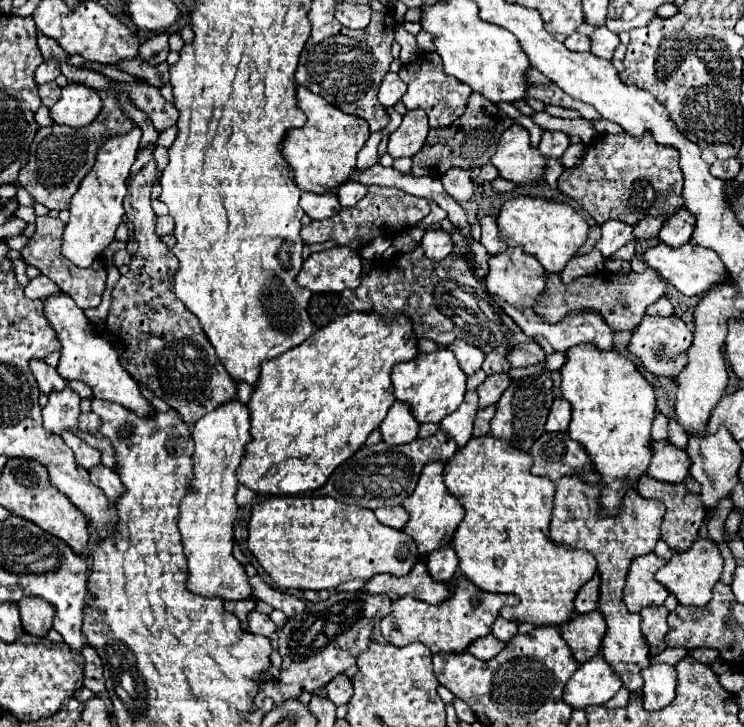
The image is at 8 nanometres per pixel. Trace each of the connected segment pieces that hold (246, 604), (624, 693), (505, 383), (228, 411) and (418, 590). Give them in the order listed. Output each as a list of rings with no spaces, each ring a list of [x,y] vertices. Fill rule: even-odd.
[[[244,600],[244,602],[224,602],[224,608],[226,608],[228,612],[232,612],[232,614],[236,614],[236,616],[240,618],[240,622],[242,622],[244,630],[246,630],[246,626],[248,626],[246,616],[248,616],[248,612],[252,612],[256,606],[254,606],[254,602]]]
[[[621,687],[616,696],[604,704],[604,706],[610,709],[625,708],[628,704],[629,697],[630,692],[625,687]]]
[[[492,374],[492,376],[488,376],[482,382],[482,386],[478,386],[478,390],[476,390],[478,396],[480,396],[480,408],[496,404],[508,386],[510,386],[508,374]]]
[[[238,398],[204,414],[192,428],[194,438],[194,478],[198,496],[186,496],[180,504],[180,534],[188,558],[188,590],[200,596],[220,596],[224,600],[244,600],[252,594],[244,566],[232,556],[234,520],[238,506],[234,494],[238,488],[236,468],[240,466],[246,444],[250,442],[250,410]]]
[[[416,562],[412,572],[406,576],[392,576],[392,574],[378,574],[370,578],[364,586],[370,594],[388,594],[388,596],[412,596],[416,600],[424,600],[428,604],[440,604],[450,598],[454,586],[450,582],[436,582],[428,574],[426,562]]]

